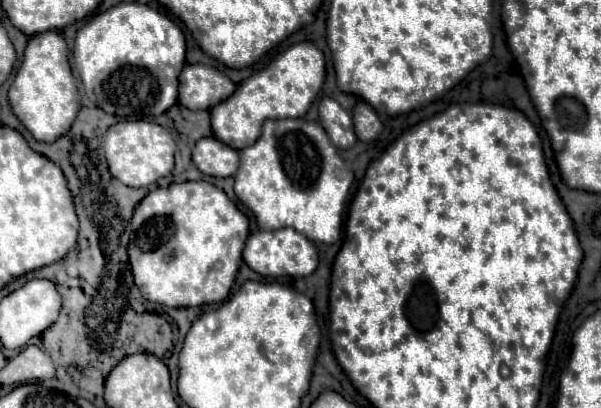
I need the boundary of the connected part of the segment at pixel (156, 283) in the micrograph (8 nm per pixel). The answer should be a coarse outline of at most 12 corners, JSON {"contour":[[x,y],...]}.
{"contour":[[217,185],[153,189],[129,263],[165,307],[227,299],[249,219]]}

